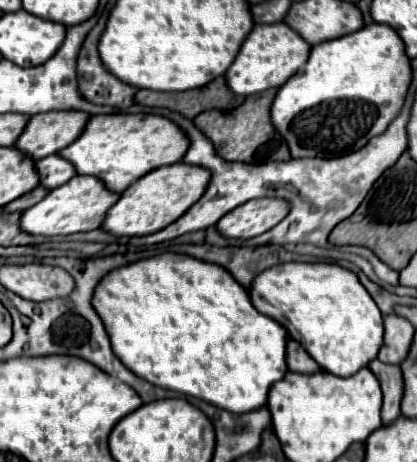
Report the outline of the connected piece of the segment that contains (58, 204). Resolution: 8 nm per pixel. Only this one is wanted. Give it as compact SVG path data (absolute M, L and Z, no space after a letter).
M75 175L65 185L53 189L43 201L27 209L21 217L21 229L33 235L69 235L79 231L99 229L107 211L119 201L119 193L105 189L103 181L93 175Z

